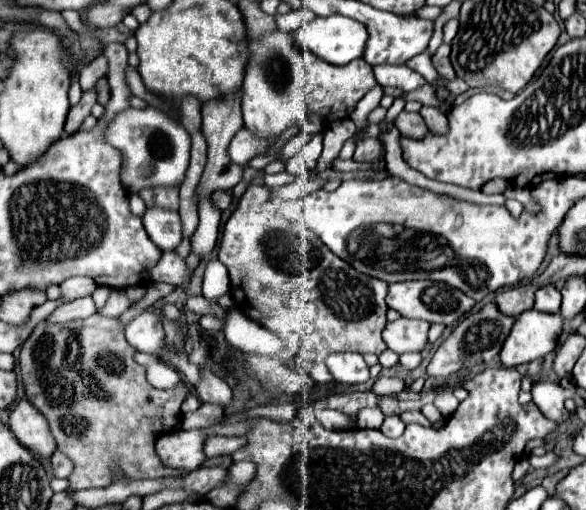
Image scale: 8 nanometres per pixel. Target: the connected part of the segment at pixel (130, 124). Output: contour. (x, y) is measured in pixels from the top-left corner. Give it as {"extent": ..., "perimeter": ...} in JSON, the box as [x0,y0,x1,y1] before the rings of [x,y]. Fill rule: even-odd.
{"extent":[106,107,190,193],"perimeter":[[[154,107],[126,109],[106,129],[106,141],[110,141],[122,153],[122,185],[128,193],[140,193],[154,187],[180,189],[190,163],[190,133],[164,111]]]}

